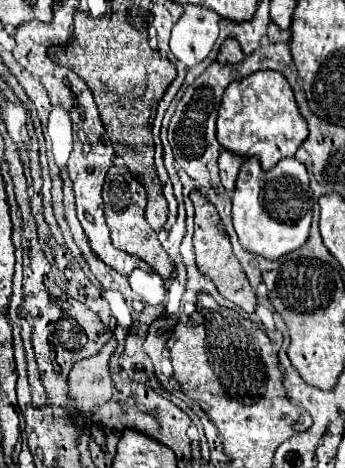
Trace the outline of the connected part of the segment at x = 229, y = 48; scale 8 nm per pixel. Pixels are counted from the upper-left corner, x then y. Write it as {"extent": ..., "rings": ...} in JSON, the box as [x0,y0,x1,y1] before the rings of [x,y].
{"extent":[217,37,245,65],"rings":[[[229,37],[229,39],[225,39],[225,41],[221,43],[217,61],[219,61],[221,65],[225,65],[225,63],[239,63],[243,57],[245,57],[245,55],[241,53],[241,47],[237,45],[237,41],[233,41],[233,37]]]}

